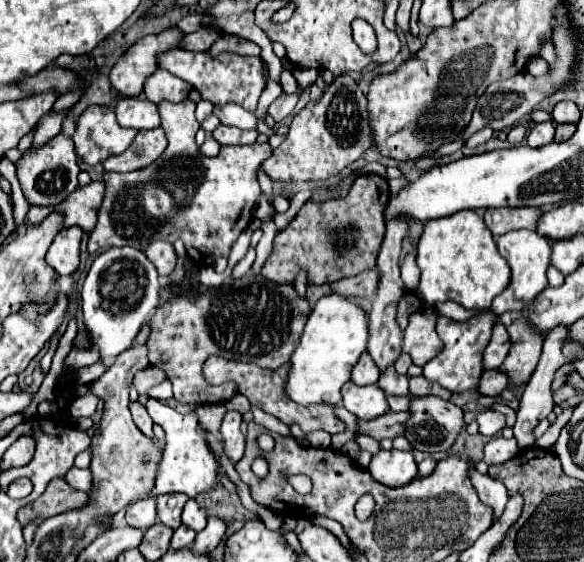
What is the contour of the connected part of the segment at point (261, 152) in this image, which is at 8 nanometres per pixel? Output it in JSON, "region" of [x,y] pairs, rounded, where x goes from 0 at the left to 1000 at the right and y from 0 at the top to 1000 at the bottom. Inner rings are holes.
{"region":[[[324,174],[307,185],[272,181],[269,192],[289,260],[279,278],[252,299],[217,310],[176,306],[180,352],[156,413],[152,448],[176,448],[187,445],[187,438],[248,445],[265,427],[313,427],[330,473],[358,473],[368,459],[389,459],[396,434],[426,402],[437,356],[447,345],[440,302],[467,267],[461,256],[406,256],[378,260],[375,278],[351,281],[334,256],[341,228],[334,181]]]}

